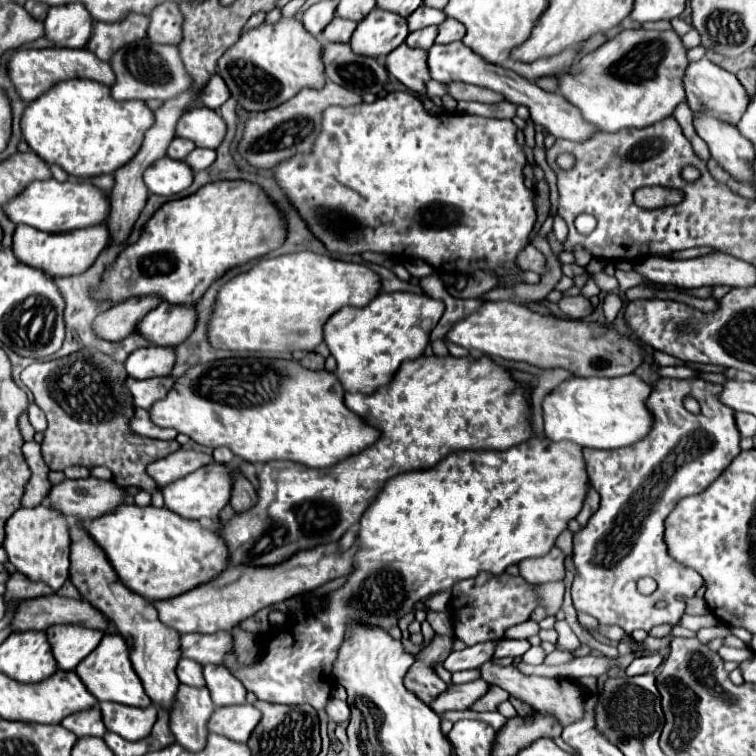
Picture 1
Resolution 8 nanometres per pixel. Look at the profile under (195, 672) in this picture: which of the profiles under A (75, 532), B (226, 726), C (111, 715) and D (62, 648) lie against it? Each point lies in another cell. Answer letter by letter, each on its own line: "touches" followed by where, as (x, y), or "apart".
A: touches (176, 673)
B: apart
C: apart
D: apart

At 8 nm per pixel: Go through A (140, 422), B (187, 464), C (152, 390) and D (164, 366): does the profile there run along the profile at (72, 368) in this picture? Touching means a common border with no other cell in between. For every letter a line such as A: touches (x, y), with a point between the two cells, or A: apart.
A: touches (155, 438)
B: touches (155, 460)
C: touches (130, 393)
D: touches (126, 370)

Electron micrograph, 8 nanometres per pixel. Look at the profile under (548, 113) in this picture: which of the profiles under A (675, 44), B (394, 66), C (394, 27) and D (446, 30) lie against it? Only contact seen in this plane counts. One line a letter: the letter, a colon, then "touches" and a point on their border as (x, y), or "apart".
A: touches (579, 111)
B: touches (427, 65)
C: apart
D: touches (448, 43)

